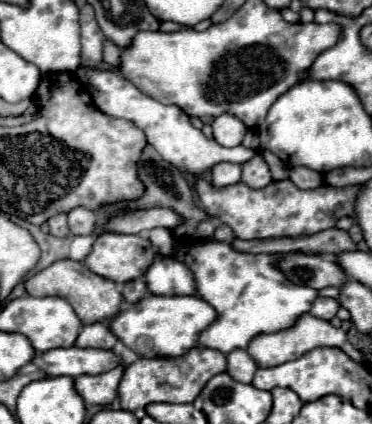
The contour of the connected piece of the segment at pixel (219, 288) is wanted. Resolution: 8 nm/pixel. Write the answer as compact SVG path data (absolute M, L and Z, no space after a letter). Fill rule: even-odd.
M220 224L212 238L198 242L180 240L174 248L178 260L192 268L198 296L218 314L218 318L200 334L198 344L224 354L236 348L246 350L248 342L258 334L288 328L298 316L310 312L310 306L318 296L316 290L296 286L284 276L278 266L280 254L244 254L232 248L232 240L234 232L226 224ZM192 250L198 250L198 258L194 258Z

